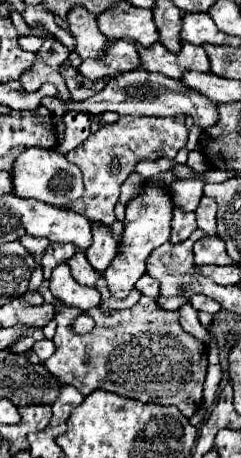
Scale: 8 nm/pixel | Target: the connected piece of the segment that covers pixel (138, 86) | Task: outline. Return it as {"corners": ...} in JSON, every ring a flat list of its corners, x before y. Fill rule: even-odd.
{"corners":[[133,70,127,74,119,74,115,78,109,78,105,82,105,88,97,92,95,96,87,98,85,102,75,102,75,100,59,100,57,96,43,96,41,106,51,110,55,118,65,116,67,112,85,112,85,114,103,114,103,112,115,112,119,116,191,116,193,124,199,126,201,130,207,130,207,126,215,126,217,122,217,104,203,98,201,94,195,94,195,90,187,90,183,82,167,78,165,74,151,74,147,70]]}

